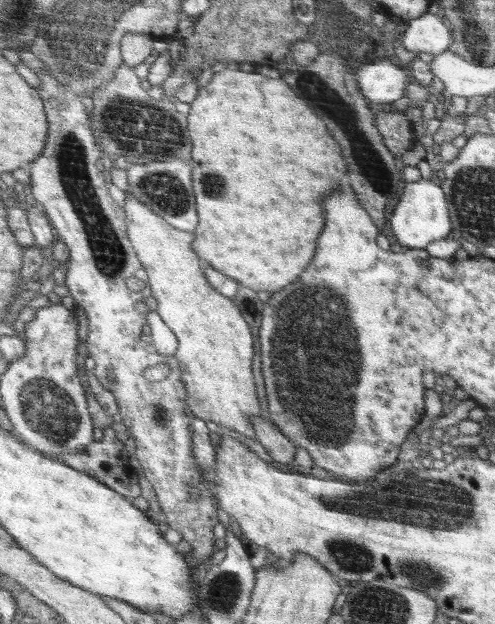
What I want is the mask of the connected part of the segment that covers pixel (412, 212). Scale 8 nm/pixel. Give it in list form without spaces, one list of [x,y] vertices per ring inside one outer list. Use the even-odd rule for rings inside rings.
[[[422,178],[416,182],[406,183],[400,198],[388,226],[389,234],[393,234],[401,246],[425,249],[431,242],[447,238],[447,234],[451,232],[451,218],[447,212],[447,200],[441,186],[431,179]]]

